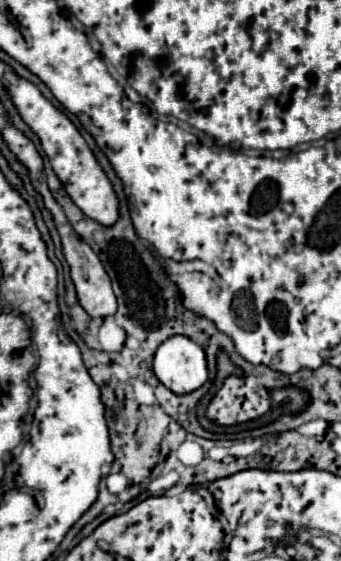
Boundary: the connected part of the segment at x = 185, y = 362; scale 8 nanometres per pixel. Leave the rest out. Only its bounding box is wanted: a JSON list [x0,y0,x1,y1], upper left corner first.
[153,335,209,395]

